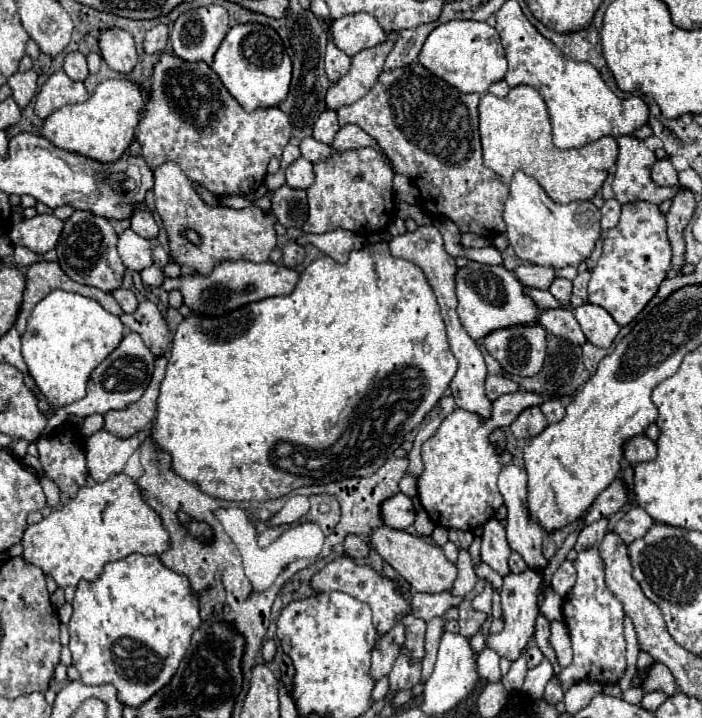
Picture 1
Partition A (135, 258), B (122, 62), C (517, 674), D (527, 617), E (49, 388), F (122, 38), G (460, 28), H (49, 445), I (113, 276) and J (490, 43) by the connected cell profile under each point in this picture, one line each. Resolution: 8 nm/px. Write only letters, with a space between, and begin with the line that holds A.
A
B F
C
D
E
G J
H
I

